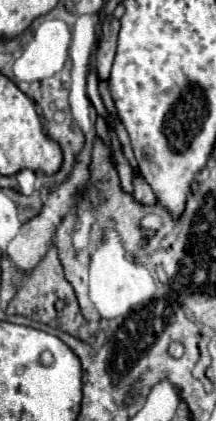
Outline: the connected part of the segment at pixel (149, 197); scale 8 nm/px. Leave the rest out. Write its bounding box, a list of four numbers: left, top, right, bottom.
[131,170,157,204]

